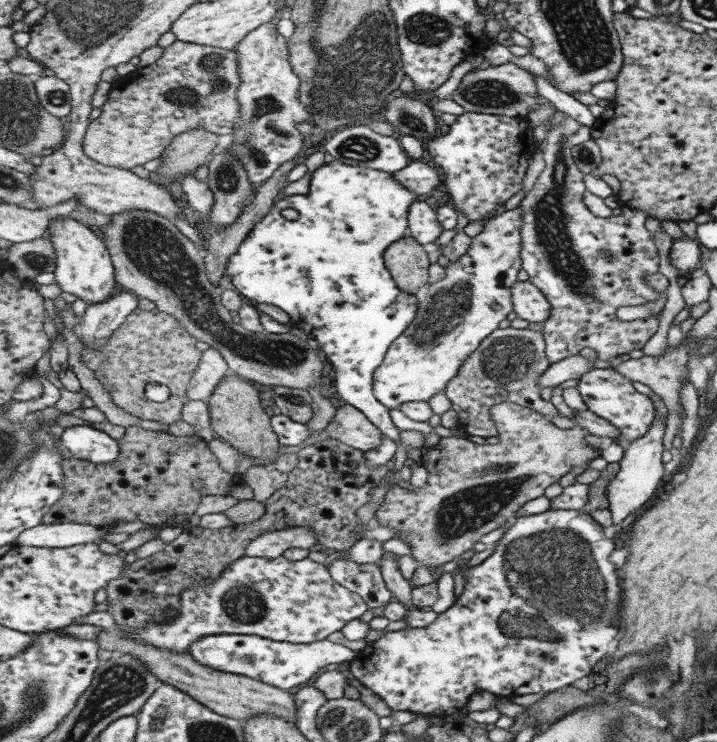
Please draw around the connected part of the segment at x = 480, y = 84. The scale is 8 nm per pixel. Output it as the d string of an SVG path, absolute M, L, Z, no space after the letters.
M514 63L485 65L482 69L470 71L453 92L452 98L470 112L511 117L526 117L532 106L537 108L542 104L542 96L538 94L538 84L532 73Z

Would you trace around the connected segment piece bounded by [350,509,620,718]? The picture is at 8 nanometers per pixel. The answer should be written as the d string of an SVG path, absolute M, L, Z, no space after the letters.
M551 510L543 513L521 517L505 533L504 537L496 544L495 552L482 564L462 570L462 578L466 578L464 592L459 596L457 604L450 610L443 612L436 622L426 628L407 628L392 631L384 638L371 643L365 651L359 653L359 657L351 662L351 672L354 677L365 687L370 688L377 696L380 696L394 711L407 711L418 716L438 716L445 718L452 714L460 714L461 710L468 707L472 695L480 689L493 692L500 697L515 697L522 694L550 693L574 684L574 680L580 680L589 676L590 670L608 654L613 654L618 648L620 634L618 626L614 626L614 618L618 612L620 600L620 580L616 574L616 566L608 562L608 556L614 550L614 542L610 537L604 536L604 529L592 516L582 510Z

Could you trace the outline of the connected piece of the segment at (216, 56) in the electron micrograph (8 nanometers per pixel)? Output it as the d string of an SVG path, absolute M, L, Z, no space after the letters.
M176 40L165 48L165 53L158 62L147 67L138 66L133 73L121 77L113 85L109 101L103 106L102 115L91 123L85 141L85 150L90 158L106 166L125 170L143 167L152 160L162 158L168 147L182 134L205 128L228 138L243 121L243 106L239 99L243 70L235 50Z

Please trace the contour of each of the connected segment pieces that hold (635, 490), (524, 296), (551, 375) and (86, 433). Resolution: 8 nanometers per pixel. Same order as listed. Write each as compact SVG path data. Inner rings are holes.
M657 414L653 422L651 422L649 431L642 438L637 438L636 441L625 446L625 453L619 461L619 472L608 483L606 493L610 504L609 508L612 512L614 530L619 529L618 524L624 518L630 516L630 514L634 514L644 502L650 500L650 496L656 492L656 488L660 484L660 478L662 478L665 471L664 463L662 462L665 426L666 420L663 420Z
M531 280L515 284L514 305L518 317L529 322L546 322L554 311L546 293Z
M579 354L569 356L565 360L560 360L557 364L553 364L548 372L543 374L541 381L541 388L556 387L562 384L565 380L572 380L573 378L580 378L583 374L590 372L592 363L595 360L586 359Z
M91 424L68 427L62 435L65 446L84 461L108 464L121 459L119 439Z

